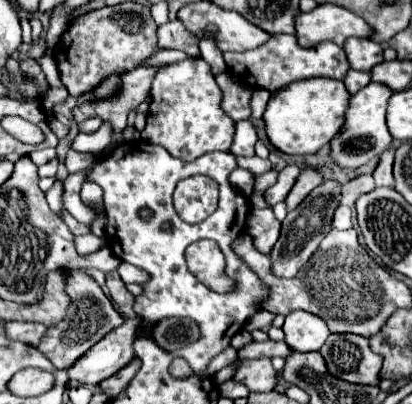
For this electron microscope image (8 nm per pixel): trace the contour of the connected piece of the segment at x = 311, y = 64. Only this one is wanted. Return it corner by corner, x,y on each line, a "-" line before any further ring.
270,35
270,39
262,45
256,47
254,51
242,51
242,53
224,53
224,61
228,69
246,85
254,89
266,89
270,93
286,87
292,81
300,79
310,79
310,77
330,77
330,79
344,79
348,73
348,59
344,55
344,49
330,43
322,41
316,47
304,49
296,43
294,35

